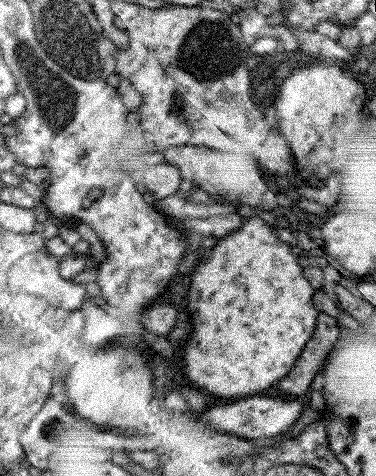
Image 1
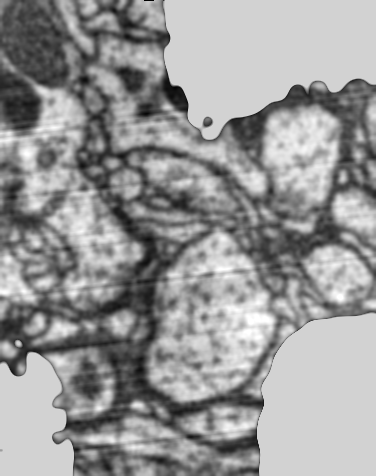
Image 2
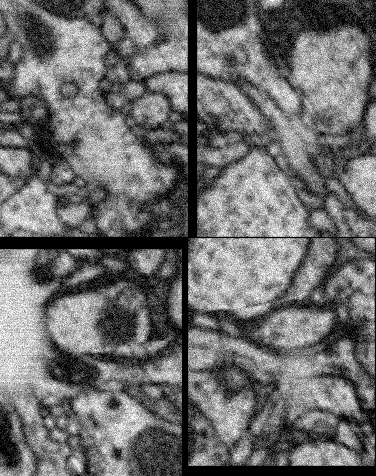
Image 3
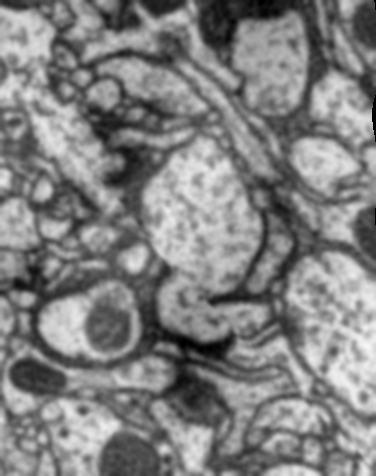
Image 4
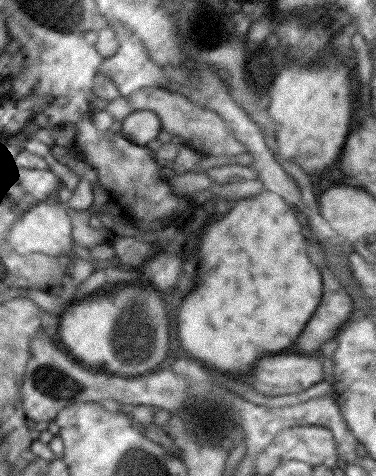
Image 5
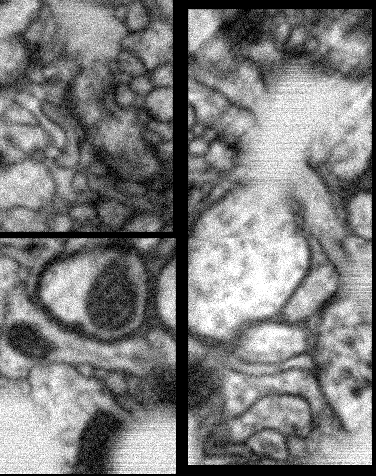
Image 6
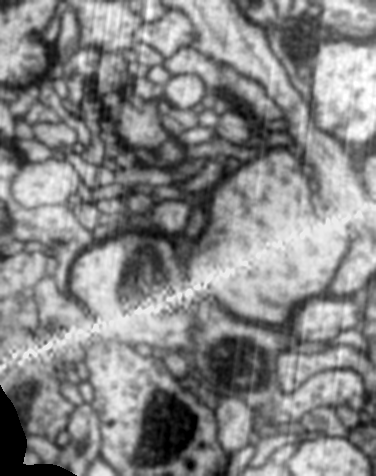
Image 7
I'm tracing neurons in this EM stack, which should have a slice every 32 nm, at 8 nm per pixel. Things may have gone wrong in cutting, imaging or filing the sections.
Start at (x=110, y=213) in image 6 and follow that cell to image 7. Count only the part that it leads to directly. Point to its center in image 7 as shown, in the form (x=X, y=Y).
(x=141, y=204)

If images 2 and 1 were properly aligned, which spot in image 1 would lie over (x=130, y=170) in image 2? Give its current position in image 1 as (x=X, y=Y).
(x=166, y=165)

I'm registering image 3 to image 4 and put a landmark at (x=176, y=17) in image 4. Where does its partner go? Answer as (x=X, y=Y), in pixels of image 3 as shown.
(x=235, y=33)

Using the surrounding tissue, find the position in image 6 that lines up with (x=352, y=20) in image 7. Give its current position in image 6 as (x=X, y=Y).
(x=347, y=58)

